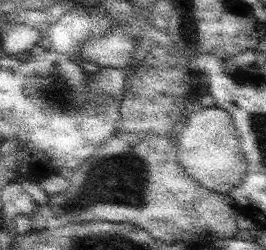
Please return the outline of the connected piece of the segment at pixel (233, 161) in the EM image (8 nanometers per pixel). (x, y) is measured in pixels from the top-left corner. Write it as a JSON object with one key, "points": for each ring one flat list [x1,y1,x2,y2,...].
{"points":[[217,105,193,110,177,128,179,164,186,175,208,192,230,195,247,176,248,160,245,159,239,131,229,111]]}

